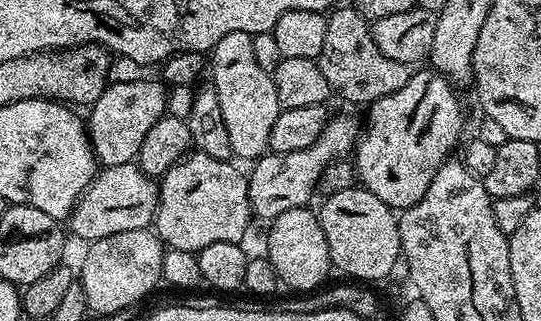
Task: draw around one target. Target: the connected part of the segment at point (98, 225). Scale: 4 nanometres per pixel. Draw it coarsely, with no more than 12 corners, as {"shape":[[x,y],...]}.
{"shape":[[103,167],[69,216],[79,239],[148,230],[159,184]]}

